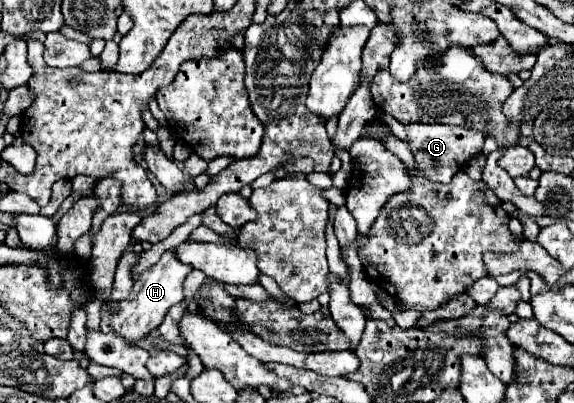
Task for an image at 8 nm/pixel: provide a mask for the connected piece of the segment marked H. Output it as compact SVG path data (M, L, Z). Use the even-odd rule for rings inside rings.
M173 251L163 253L163 257L151 269L141 273L141 277L135 281L129 299L103 305L103 309L101 309L101 331L103 333L115 333L131 345L137 345L139 341L149 337L151 331L155 331L163 323L167 311L173 305L183 301L181 285L183 285L189 271L191 271L191 265L183 265L175 257Z

